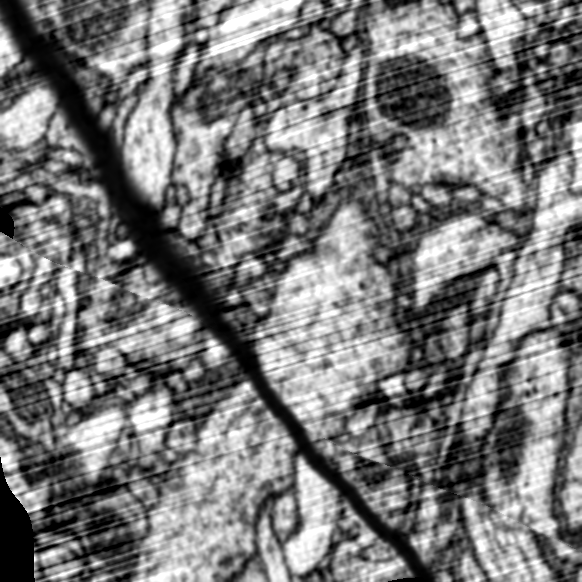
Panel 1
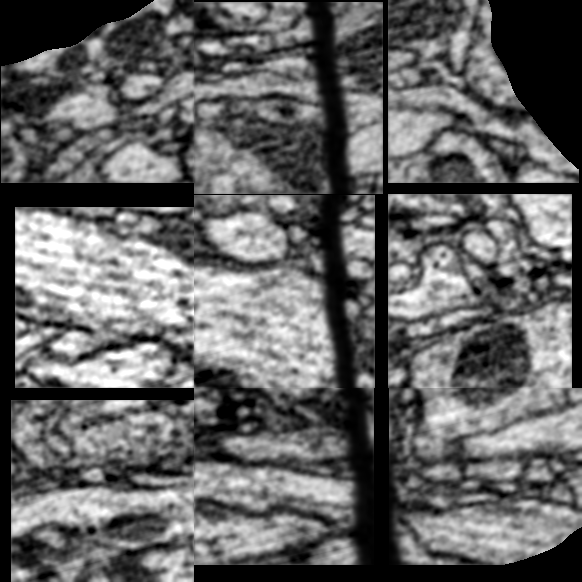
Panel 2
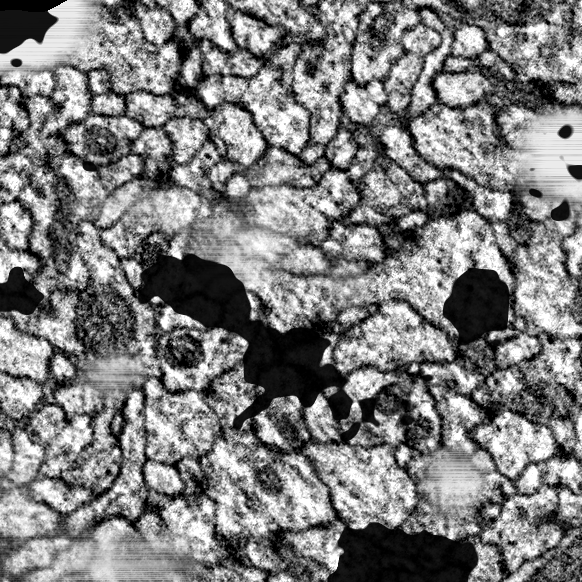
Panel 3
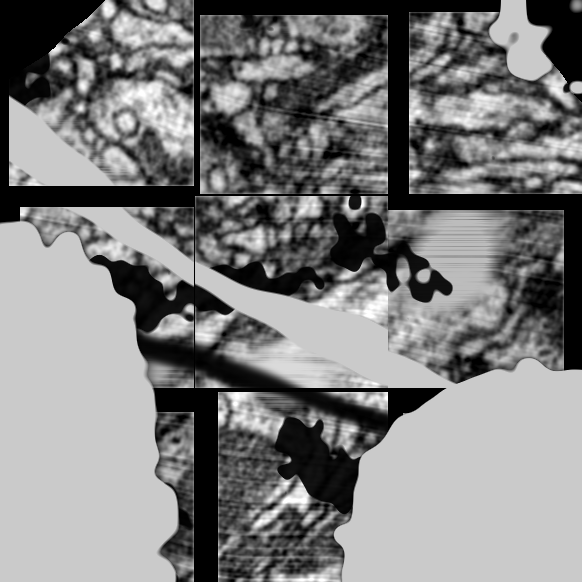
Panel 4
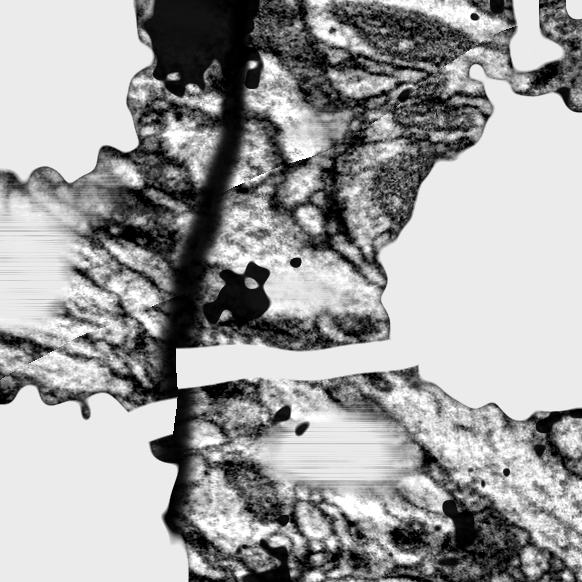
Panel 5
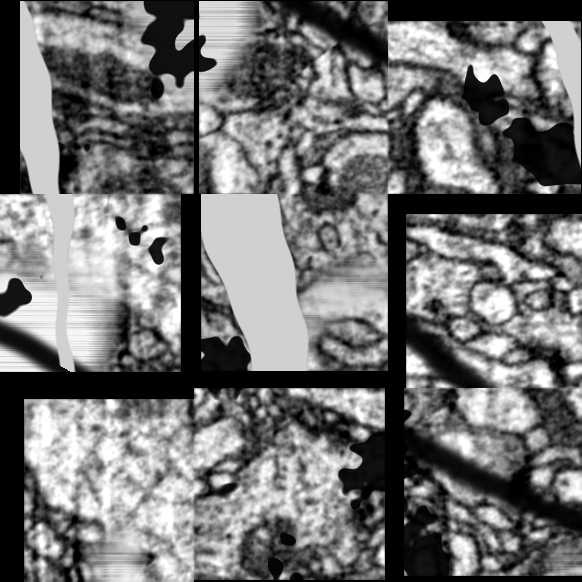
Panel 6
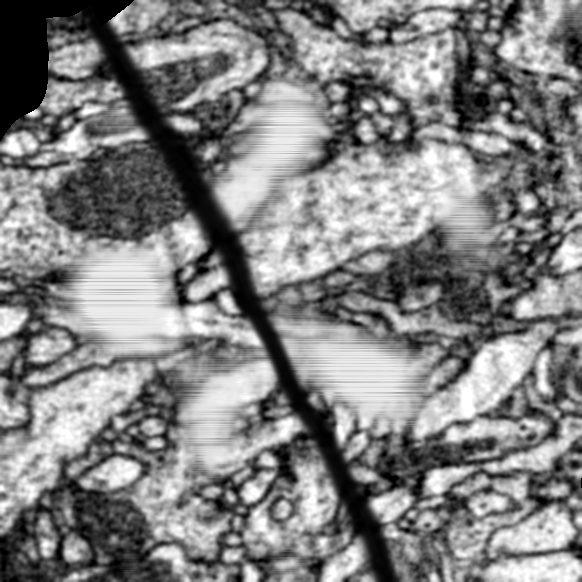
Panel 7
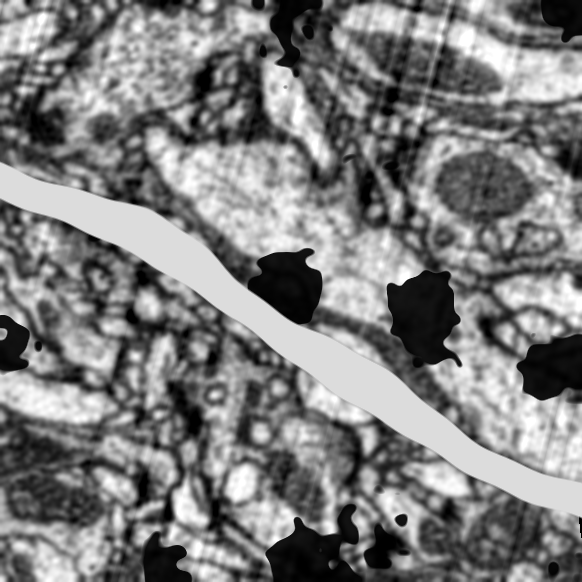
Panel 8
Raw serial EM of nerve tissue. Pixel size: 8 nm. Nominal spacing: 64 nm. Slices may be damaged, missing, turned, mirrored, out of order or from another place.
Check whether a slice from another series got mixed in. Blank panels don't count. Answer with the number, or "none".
3

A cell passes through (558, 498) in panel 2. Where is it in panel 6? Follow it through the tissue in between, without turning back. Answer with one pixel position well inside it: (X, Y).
(265, 393)

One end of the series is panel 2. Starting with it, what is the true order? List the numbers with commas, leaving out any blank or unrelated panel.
2, 1, 6, 8, 5, 4, 7

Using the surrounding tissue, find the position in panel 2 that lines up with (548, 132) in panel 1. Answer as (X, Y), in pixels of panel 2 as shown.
(477, 492)

